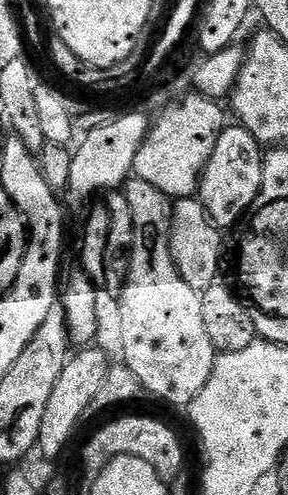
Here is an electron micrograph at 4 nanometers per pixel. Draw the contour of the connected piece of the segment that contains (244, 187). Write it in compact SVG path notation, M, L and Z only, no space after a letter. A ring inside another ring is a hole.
M242 126L234 127L224 127L223 133L217 138L217 146L213 146L213 154L203 171L197 193L198 199L203 201L205 210L211 215L212 222L221 230L233 227L254 209L263 185L264 149L257 138L249 134L249 130Z

